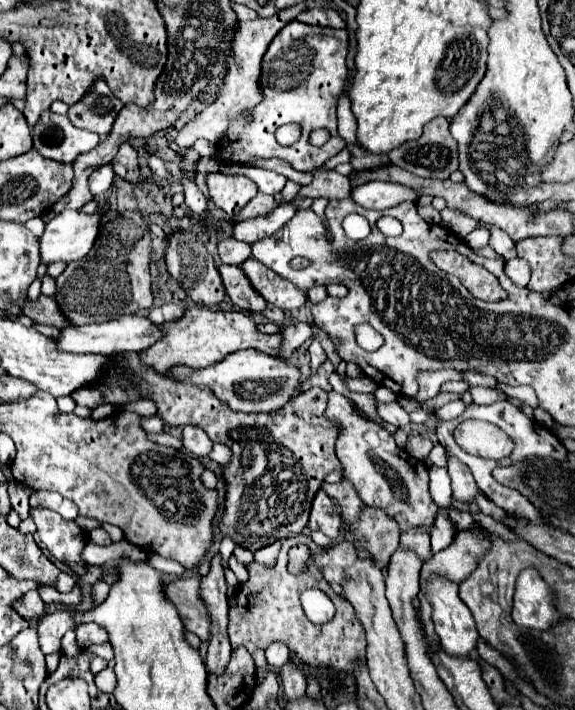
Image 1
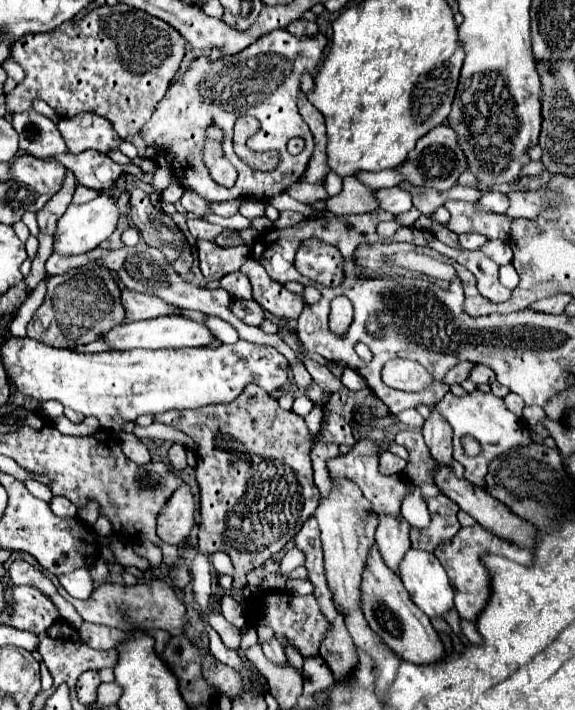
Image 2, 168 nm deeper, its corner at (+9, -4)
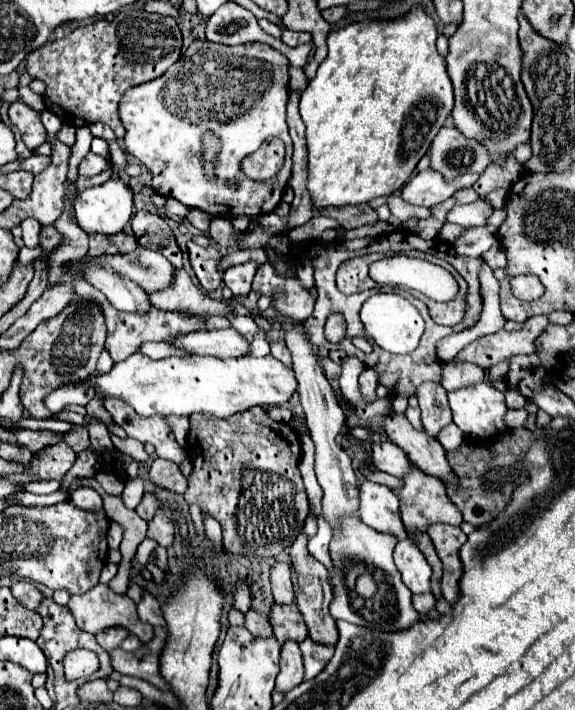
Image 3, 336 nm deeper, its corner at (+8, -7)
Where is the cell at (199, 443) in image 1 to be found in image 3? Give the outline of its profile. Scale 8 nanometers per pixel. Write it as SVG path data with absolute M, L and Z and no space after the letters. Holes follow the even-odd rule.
M153 460L151 462L151 472L149 472L151 482L155 482L161 488L169 488L173 492L185 492L187 488L187 478L181 474L179 464L169 462L169 460Z

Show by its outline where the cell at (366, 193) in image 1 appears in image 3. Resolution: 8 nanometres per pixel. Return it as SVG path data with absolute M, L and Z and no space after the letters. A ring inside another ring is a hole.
M431 168L415 174L403 188L401 188L401 198L407 204L415 204L415 206L435 206L443 200L447 200L449 196L453 196L459 188L463 186L473 186L479 179L479 174L461 174L455 182L447 184L443 180L443 176Z

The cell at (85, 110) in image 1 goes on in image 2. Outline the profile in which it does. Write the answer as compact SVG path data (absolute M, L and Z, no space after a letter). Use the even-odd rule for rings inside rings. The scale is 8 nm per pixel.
M80 113L72 119L60 119L58 131L64 137L68 151L74 155L86 149L106 153L110 147L118 147L120 141L108 119L100 119L92 113Z

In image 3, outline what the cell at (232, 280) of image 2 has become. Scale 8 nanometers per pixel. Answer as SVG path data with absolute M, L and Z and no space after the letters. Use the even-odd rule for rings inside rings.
M257 262L231 266L223 276L223 284L233 292L233 296L247 296L251 292L251 280L257 266Z

